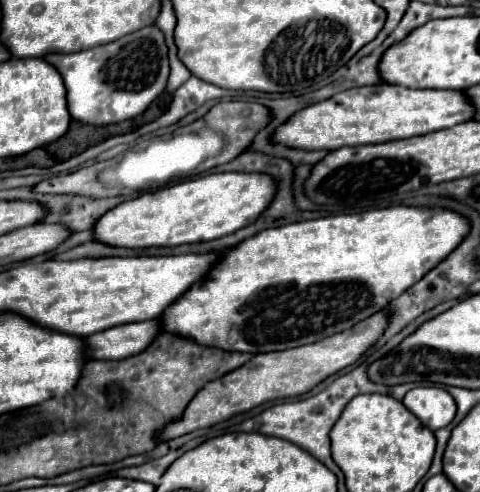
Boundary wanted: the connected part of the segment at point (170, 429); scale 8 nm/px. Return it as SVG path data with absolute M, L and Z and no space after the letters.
M383 309L383 311L375 313L373 317L369 317L367 321L361 321L353 329L331 335L323 341L313 343L313 345L255 355L243 367L227 373L227 377L207 383L187 405L183 419L177 423L169 423L165 427L163 435L161 435L163 441L181 437L181 435L197 431L197 429L217 425L221 421L231 419L233 415L245 413L245 411L249 411L261 403L267 403L267 401L299 397L303 393L309 393L315 385L325 381L329 375L335 375L341 369L353 365L367 349L371 349L377 343L377 339L385 333L387 321L391 321L391 313L387 313L387 309Z

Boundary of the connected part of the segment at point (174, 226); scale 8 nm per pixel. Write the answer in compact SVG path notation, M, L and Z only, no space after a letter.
M209 173L153 193L143 193L107 211L95 225L95 239L115 247L173 247L213 241L255 221L275 193L275 181L263 173Z

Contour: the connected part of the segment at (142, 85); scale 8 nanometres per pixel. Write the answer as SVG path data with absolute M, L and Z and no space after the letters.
M143 27L131 35L125 35L113 43L107 45L97 45L87 51L77 51L77 53L49 53L45 55L45 61L49 61L53 67L59 69L65 87L67 87L67 101L69 101L69 113L73 119L89 125L111 125L111 123L121 123L125 119L133 119L141 115L149 103L159 97L167 85L169 77L169 57L167 57L167 45L163 33L155 27Z

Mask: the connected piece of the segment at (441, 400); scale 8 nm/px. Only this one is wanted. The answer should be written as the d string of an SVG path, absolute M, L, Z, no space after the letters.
M415 387L405 395L403 405L431 431L447 427L457 413L453 397L439 387Z

